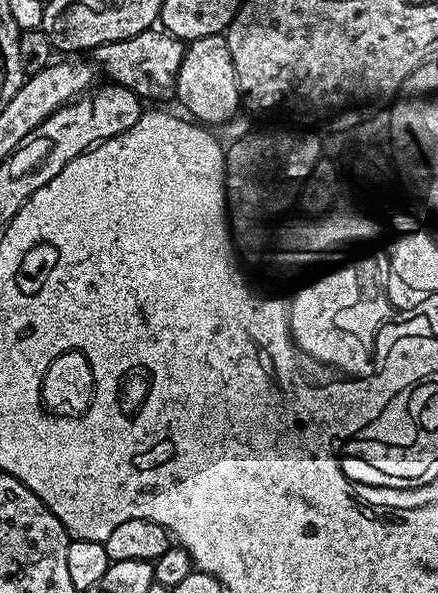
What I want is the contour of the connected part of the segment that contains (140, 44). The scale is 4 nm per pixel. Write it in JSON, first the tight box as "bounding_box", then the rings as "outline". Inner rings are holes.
{"bounding_box":[91,30,186,101],"outline":[[[150,30],[135,38],[119,42],[107,42],[92,49],[91,60],[98,69],[109,75],[108,79],[115,84],[130,88],[142,101],[165,100],[177,91],[179,66],[185,57],[186,45],[164,30]]]}

